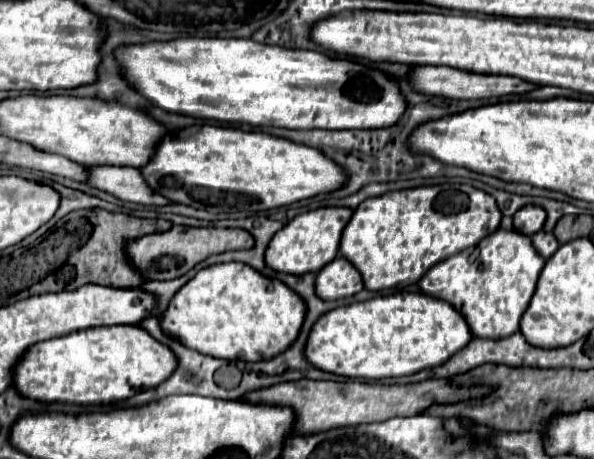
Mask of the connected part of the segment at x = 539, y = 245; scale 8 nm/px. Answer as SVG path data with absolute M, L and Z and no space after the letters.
M543 230L537 232L537 234L533 234L533 236L531 236L531 242L533 242L535 250L539 252L539 256L543 256L545 260L559 248L555 236L553 236L553 234L545 234Z

